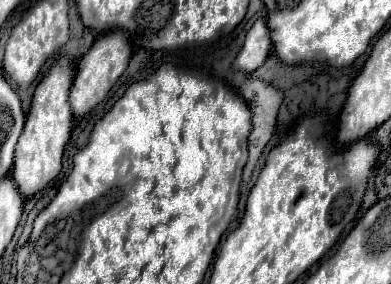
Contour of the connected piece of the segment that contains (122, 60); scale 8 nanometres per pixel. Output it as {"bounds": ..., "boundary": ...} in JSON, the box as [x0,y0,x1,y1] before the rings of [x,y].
{"bounds":[69,30,131,118],"boundary":[[[123,30],[107,32],[107,34],[103,34],[101,38],[95,40],[95,44],[91,46],[91,50],[79,60],[77,74],[75,74],[71,92],[69,92],[69,104],[71,104],[71,110],[73,110],[75,118],[83,118],[97,104],[103,102],[103,98],[109,94],[109,90],[113,88],[113,84],[117,82],[117,78],[127,68],[129,58],[131,58],[131,46],[129,46],[129,40],[127,40],[127,36],[125,36]]]}

